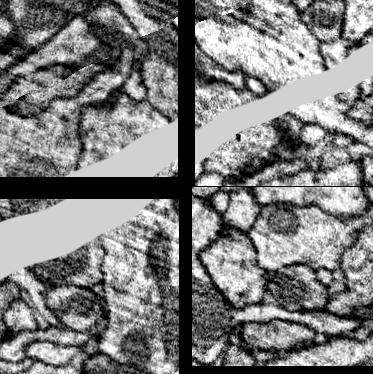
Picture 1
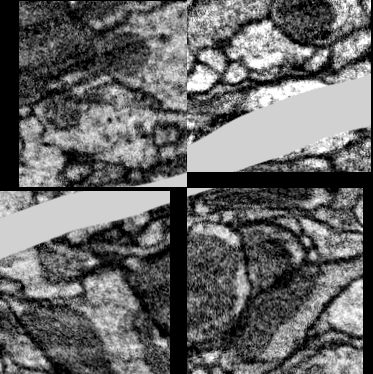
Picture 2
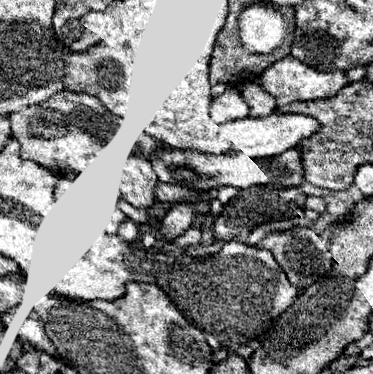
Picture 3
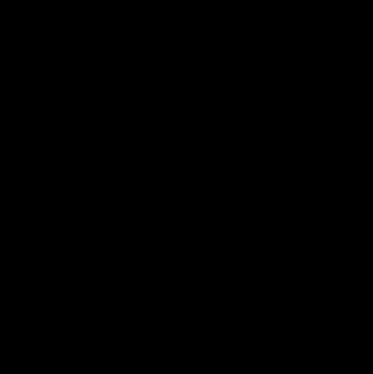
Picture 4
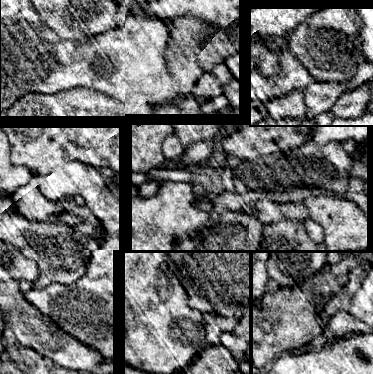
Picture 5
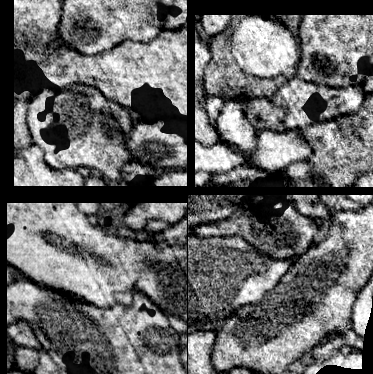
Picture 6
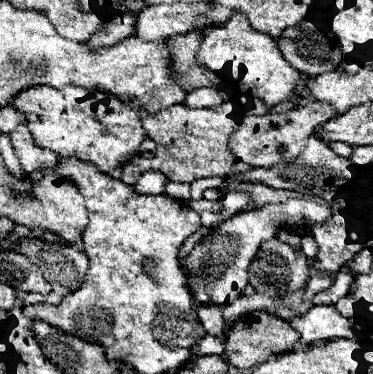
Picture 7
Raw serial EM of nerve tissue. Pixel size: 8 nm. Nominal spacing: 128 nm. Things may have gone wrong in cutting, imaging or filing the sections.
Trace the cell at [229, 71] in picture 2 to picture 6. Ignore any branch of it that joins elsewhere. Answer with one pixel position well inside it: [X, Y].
[260, 111]

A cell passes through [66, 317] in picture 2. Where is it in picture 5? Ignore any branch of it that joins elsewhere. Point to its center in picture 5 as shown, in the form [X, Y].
[137, 309]

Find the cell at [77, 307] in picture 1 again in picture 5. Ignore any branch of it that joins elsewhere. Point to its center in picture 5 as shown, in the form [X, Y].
[6, 263]

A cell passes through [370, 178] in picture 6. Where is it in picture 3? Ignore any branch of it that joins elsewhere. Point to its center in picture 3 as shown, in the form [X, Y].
[372, 181]

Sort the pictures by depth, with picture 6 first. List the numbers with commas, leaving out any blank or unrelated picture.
6, 3, 2, 5, 7, 1

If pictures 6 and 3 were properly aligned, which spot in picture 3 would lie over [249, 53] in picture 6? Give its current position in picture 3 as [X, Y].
[249, 37]

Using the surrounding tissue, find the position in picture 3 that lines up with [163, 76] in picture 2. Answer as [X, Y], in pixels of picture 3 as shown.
[177, 114]

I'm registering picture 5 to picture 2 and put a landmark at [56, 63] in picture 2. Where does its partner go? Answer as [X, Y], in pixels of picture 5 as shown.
[31, 72]

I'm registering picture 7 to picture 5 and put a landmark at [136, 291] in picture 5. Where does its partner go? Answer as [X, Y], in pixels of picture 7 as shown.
[123, 295]

